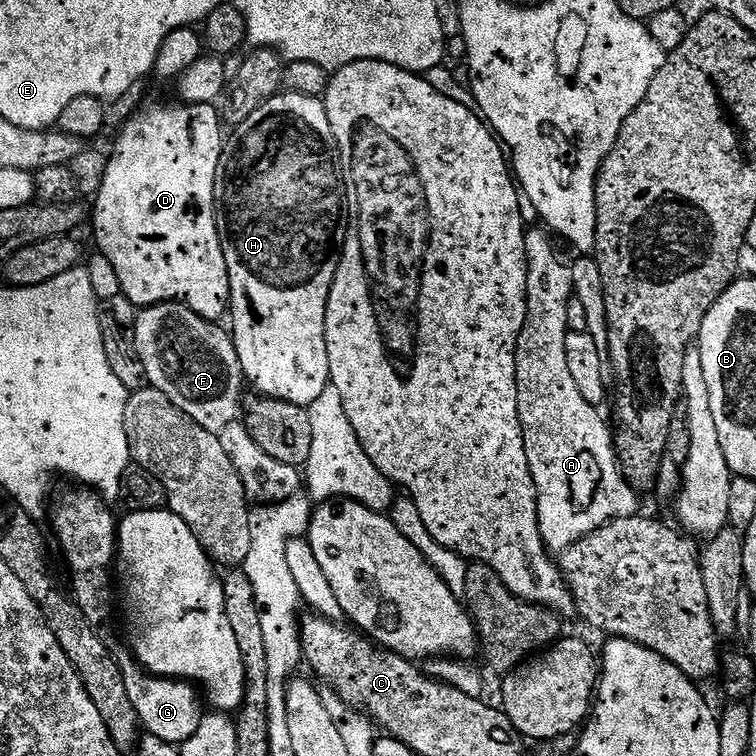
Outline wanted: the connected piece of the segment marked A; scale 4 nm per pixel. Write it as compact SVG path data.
M543 227L531 228L522 236L522 249L528 259L528 313L524 316L524 325L521 328L519 325L514 336L514 402L518 406L518 418L524 435L526 462L536 487L540 533L549 553L559 554L603 524L637 515L641 511L641 497L620 473L614 432L609 421L607 424L600 417L601 409L597 405L582 398L566 363L566 338L570 331L568 304L574 299L571 267L560 261L552 245L553 237Z

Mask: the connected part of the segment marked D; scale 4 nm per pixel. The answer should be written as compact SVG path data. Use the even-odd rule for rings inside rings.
M175 102L176 104L160 104L157 108L148 108L145 112L140 112L124 129L120 132L120 137L116 140L116 145L110 149L110 155L108 156L108 165L106 166L105 177L102 178L101 188L95 194L94 203L96 203L96 212L94 208L94 218L96 214L96 244L98 247L99 255L110 258L110 262L114 265L114 271L118 273L118 282L120 283L121 293L126 297L130 298L130 302L134 302L137 309L149 308L152 304L185 304L190 310L194 310L194 314L198 314L202 318L213 322L223 321L226 313L229 311L232 295L230 294L230 278L228 277L228 271L226 270L226 258L222 254L222 242L218 238L218 226L216 225L216 207L214 206L214 182L216 181L216 175L218 174L218 166L220 165L220 159L224 153L224 146L226 143L226 132L222 127L222 116L219 111L211 104L185 104L183 102Z

